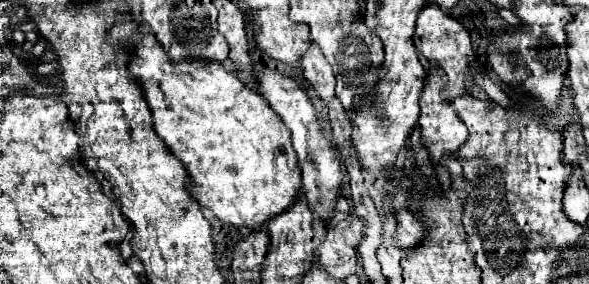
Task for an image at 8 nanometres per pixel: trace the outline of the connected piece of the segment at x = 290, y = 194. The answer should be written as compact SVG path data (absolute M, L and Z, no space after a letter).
M119 16L115 28L111 28L107 40L133 42L133 60L129 72L141 80L145 98L153 112L155 132L169 146L171 152L185 164L191 174L191 194L203 208L209 208L221 222L235 228L261 230L269 220L285 212L301 194L299 160L291 146L291 132L283 124L281 116L263 100L261 94L247 88L239 78L223 68L223 64L173 64L153 34L145 34L145 26L131 16Z

